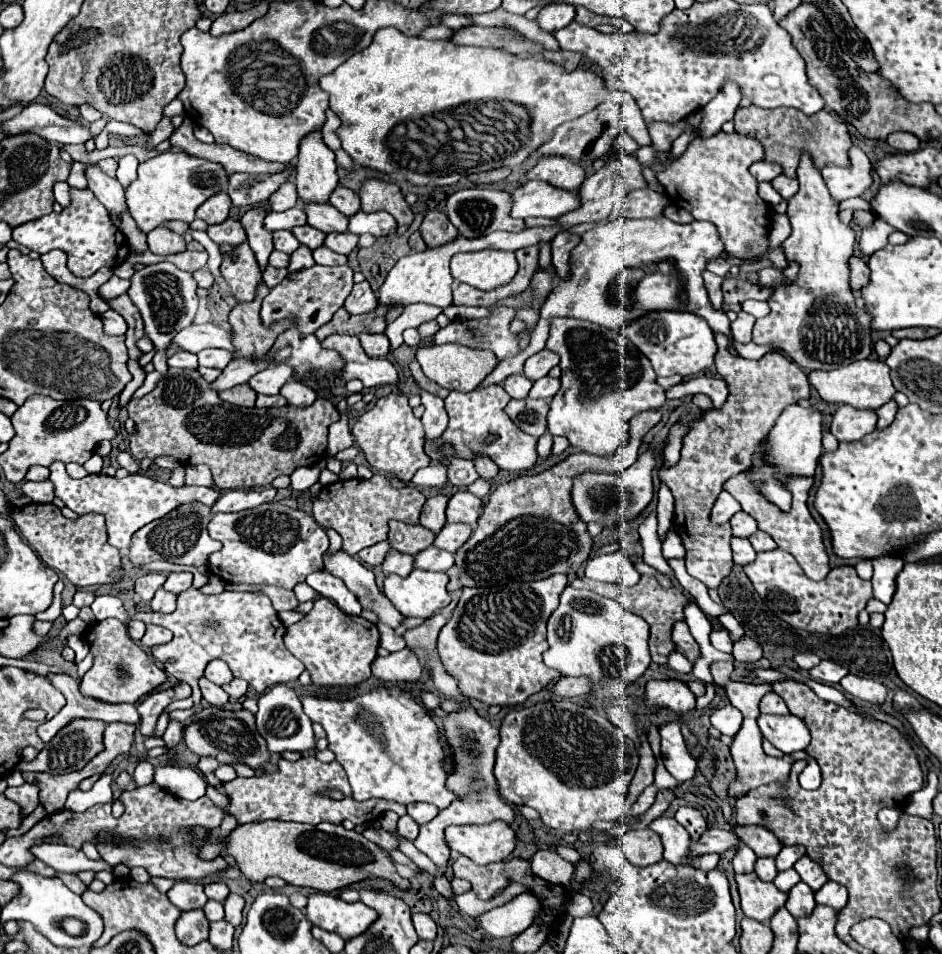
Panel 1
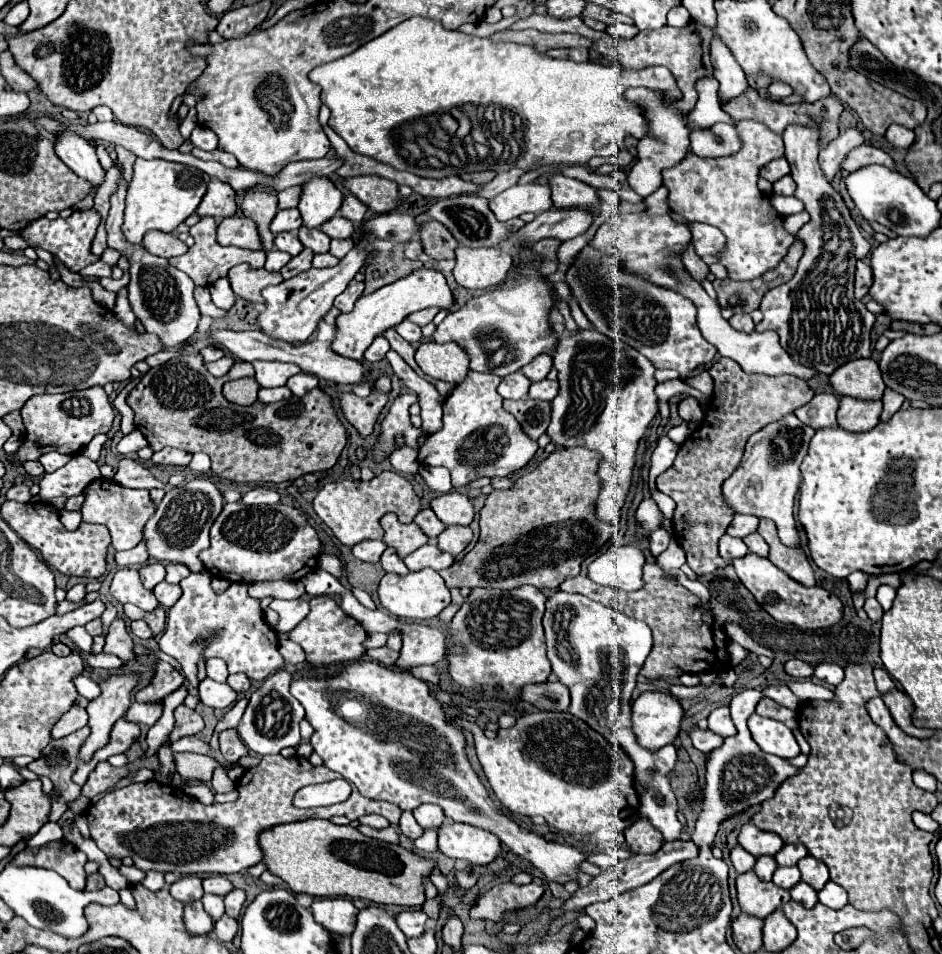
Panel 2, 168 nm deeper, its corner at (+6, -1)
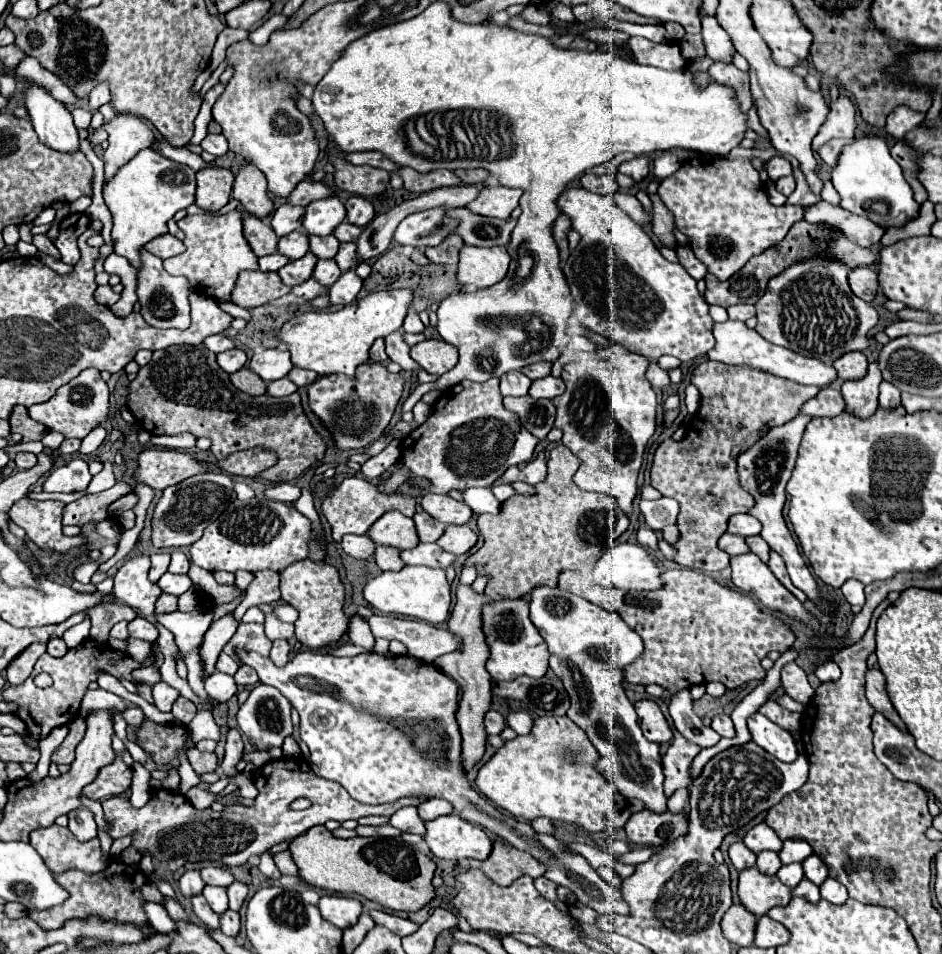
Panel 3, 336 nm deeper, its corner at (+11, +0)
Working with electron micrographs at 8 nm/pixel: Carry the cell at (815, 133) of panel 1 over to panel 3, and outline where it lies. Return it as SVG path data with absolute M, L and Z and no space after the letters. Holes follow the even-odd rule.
M712 63L708 73L710 73L712 81L734 89L734 95L736 95L736 99L740 103L740 111L748 111L752 107L750 83L748 83L748 75L746 73L742 73L734 65L726 65L726 63Z

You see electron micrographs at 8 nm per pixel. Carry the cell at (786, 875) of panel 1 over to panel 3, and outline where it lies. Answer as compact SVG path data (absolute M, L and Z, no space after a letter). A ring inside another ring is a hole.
M792 863L792 865L782 865L780 871L776 873L784 885L788 887L796 887L802 879L804 879L804 871L802 871L802 865L800 863Z

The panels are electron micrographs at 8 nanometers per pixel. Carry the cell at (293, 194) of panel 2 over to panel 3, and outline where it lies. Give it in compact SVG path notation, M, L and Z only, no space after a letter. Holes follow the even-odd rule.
M302 181L296 185L296 189L286 197L286 201L290 205L300 205L300 207L306 207L308 203L316 201L316 199L322 199L322 197L328 197L332 195L334 191L322 183L314 183L314 181Z

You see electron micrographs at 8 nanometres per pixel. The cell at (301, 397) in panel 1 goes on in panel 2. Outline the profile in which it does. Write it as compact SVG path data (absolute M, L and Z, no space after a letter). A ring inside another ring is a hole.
M301 372L301 374L291 376L289 382L287 382L287 386L291 388L291 392L293 392L295 396L303 396L307 390L313 390L313 388L317 386L317 382L319 382L317 376L307 374L307 372Z

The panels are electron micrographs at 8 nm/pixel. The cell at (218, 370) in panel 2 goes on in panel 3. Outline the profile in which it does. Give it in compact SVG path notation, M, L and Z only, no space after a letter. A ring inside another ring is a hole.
M230 349L230 351L224 351L224 353L218 353L216 355L216 361L218 365L226 371L226 373L236 373L236 369L242 369L248 361L246 353L242 349Z

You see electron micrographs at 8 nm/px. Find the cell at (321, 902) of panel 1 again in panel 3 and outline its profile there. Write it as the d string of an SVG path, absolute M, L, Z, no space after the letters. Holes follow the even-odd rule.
M324 895L320 897L318 909L322 917L334 923L340 929L352 927L362 913L362 903L354 897L338 897L338 895Z

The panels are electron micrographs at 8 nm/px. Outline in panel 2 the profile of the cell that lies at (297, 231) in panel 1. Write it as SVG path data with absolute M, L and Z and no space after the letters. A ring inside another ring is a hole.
M301 226L299 228L299 240L305 244L305 248L311 248L315 254L329 252L331 238L325 232L321 232L321 230L313 230L313 228Z

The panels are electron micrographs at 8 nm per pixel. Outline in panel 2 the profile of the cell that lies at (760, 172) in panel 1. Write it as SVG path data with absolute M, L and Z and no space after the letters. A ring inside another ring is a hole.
M777 158L761 168L761 176L767 178L769 182L777 182L779 178L783 178L787 174L789 174L789 162L785 158Z

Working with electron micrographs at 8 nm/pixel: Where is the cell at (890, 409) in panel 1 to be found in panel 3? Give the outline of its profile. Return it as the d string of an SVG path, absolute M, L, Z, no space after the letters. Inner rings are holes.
M882 381L880 383L880 407L882 409L894 409L900 405L900 391L892 387L892 383Z

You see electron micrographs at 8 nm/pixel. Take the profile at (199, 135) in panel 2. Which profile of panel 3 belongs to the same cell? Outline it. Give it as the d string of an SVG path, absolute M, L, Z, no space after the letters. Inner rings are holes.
M208 133L208 135L204 137L204 141L200 143L200 147L202 147L204 151L216 155L216 157L222 157L222 155L228 151L228 141L224 139L224 135L212 135L212 133Z

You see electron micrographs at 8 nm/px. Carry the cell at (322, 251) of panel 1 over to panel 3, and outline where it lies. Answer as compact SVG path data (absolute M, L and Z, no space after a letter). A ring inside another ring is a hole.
M318 259L314 273L312 273L312 277L316 277L326 287L330 287L334 281L338 281L340 275L342 275L342 271L338 269L334 259Z

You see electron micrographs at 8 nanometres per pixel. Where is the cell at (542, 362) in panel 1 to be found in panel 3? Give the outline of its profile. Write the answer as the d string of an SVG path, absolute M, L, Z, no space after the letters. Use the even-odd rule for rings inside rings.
M540 361L540 363L534 363L534 365L522 367L522 373L524 373L528 379L536 381L536 379L542 379L542 377L550 375L550 367L552 367L550 361Z

